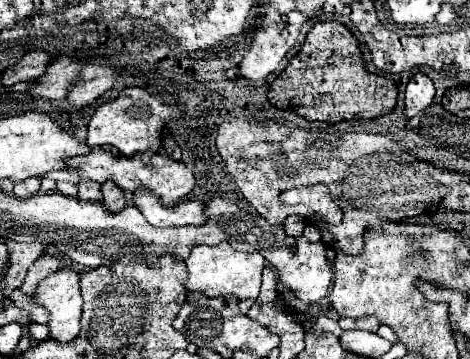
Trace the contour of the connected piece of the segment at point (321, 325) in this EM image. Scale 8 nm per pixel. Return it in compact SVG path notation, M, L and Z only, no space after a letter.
M319 316L314 320L314 327L316 333L314 335L320 335L320 333L332 332L336 336L341 336L344 330L338 325L338 321L326 316Z

